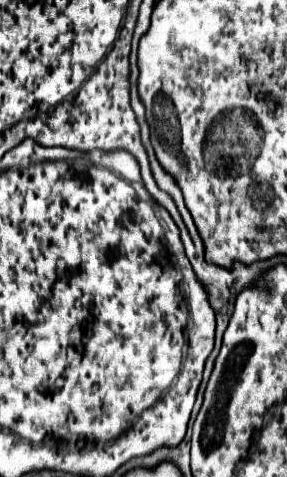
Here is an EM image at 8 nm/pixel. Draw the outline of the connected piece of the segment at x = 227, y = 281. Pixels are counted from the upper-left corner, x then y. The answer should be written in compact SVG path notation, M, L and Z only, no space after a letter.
M199 253L199 259L195 259L191 265L199 281L207 287L207 297L211 299L211 309L215 311L217 319L217 341L219 341L233 315L233 303L239 291L243 291L243 287L253 285L249 283L249 279L255 279L255 275L261 271L261 265L253 263L253 267L247 267L235 263L233 269L227 271L223 267L205 263L203 253Z

